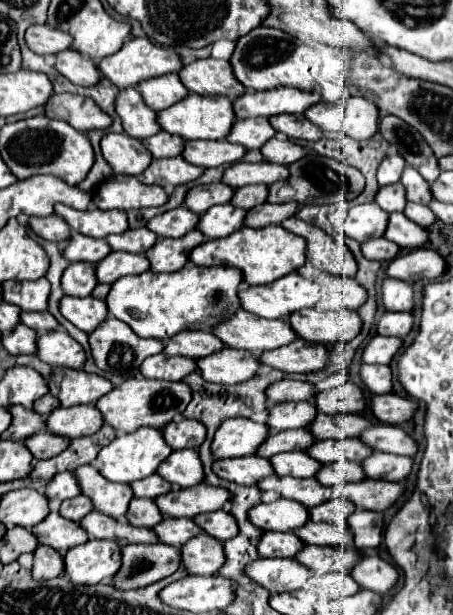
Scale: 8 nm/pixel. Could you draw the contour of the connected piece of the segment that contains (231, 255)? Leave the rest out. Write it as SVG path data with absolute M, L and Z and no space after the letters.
M282 226L266 228L242 228L226 238L206 240L190 252L190 260L196 266L232 266L244 272L244 280L250 286L270 284L282 276L288 276L306 262L306 240L288 232Z

